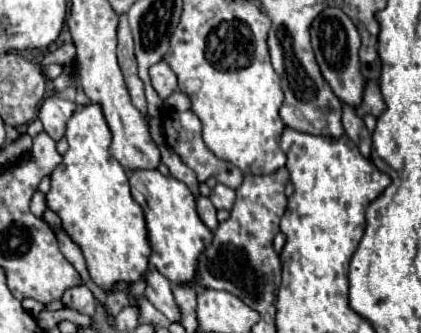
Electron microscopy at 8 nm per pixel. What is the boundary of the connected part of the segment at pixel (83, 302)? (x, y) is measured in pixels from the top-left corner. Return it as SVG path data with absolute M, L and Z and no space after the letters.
M77 285L77 287L71 287L63 293L63 305L65 307L71 307L71 309L77 309L89 317L95 315L95 307L97 307L97 301L93 297L93 293L85 287L85 285Z

